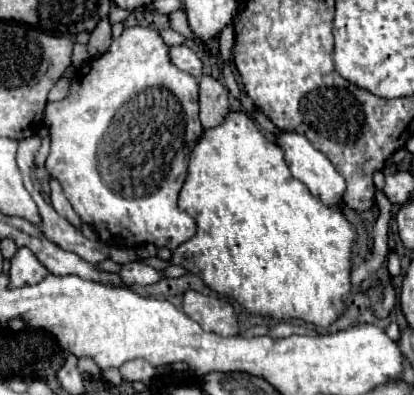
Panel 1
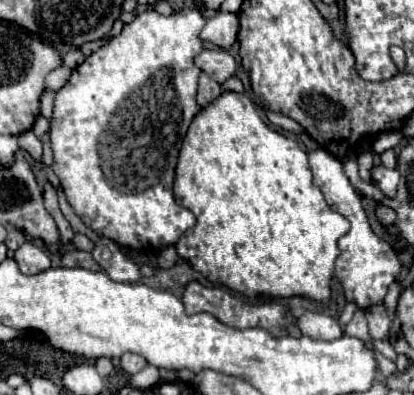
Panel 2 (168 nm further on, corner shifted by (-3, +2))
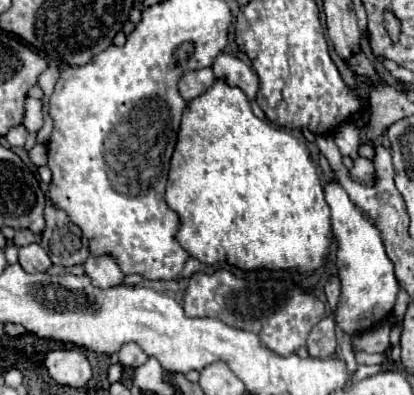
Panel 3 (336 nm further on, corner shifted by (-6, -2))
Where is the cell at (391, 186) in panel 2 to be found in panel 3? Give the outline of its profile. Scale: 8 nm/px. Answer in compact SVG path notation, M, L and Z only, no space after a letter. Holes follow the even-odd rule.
M358 157L354 159L354 167L350 169L350 175L354 181L362 183L362 185L374 185L376 183L376 169L374 169L374 163L370 159L364 159L364 157Z

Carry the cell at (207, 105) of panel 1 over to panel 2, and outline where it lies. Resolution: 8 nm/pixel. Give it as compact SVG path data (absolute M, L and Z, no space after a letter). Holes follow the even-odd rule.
M201 73L201 75L199 75L199 87L197 87L197 105L199 105L199 107L205 107L205 105L211 103L219 93L221 93L219 83L215 83L209 75Z

